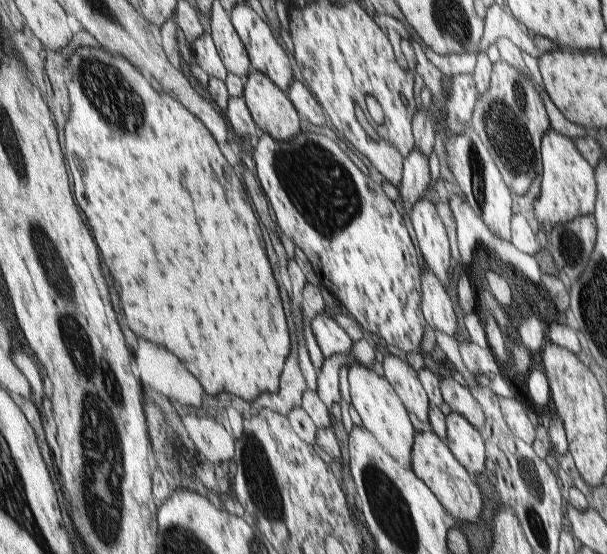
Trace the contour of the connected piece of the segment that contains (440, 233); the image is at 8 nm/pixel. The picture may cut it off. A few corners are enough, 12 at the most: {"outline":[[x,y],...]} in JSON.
{"outline":[[422,198],[408,223],[422,263],[446,288],[450,247],[438,209]]}

